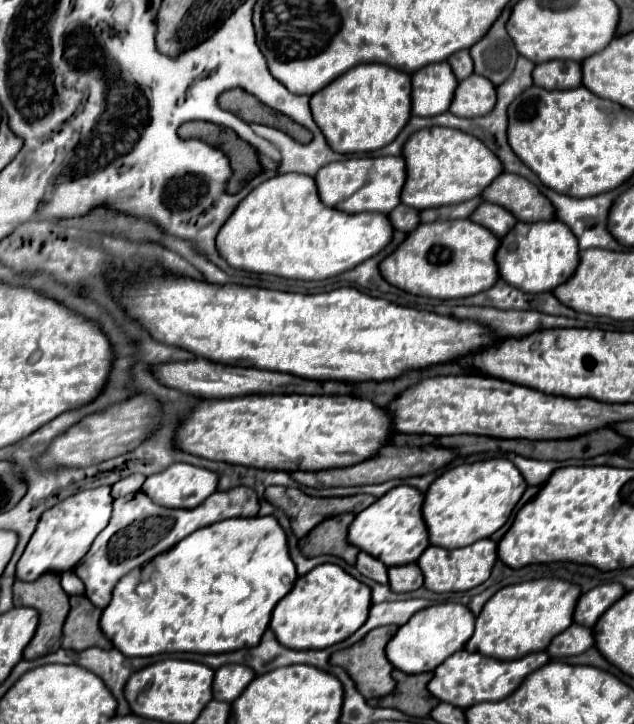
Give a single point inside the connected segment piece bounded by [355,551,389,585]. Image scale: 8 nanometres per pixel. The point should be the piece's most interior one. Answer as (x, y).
(366, 565)

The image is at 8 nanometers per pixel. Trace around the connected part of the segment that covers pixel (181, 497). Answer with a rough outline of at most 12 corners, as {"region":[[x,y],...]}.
{"region":[[173,463],[141,491],[163,507],[189,509],[217,489],[219,475]]}

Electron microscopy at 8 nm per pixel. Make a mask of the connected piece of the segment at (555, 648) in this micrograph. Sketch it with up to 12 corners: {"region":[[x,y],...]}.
{"region":[[573,623],[549,643],[547,653],[571,657],[593,647],[591,629]]}

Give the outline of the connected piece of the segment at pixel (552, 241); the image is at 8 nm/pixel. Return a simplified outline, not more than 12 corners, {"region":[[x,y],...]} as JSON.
{"region":[[561,221],[515,223],[499,239],[501,279],[553,291],[579,263]]}

